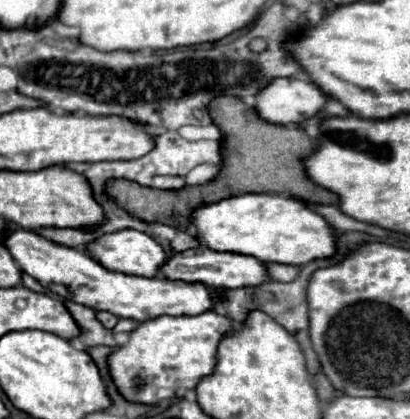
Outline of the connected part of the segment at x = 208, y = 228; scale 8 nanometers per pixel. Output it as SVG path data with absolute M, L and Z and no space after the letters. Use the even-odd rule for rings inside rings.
M239 195L193 211L193 223L201 229L203 247L253 255L263 263L307 265L315 259L331 259L337 253L337 235L305 203L287 195Z

